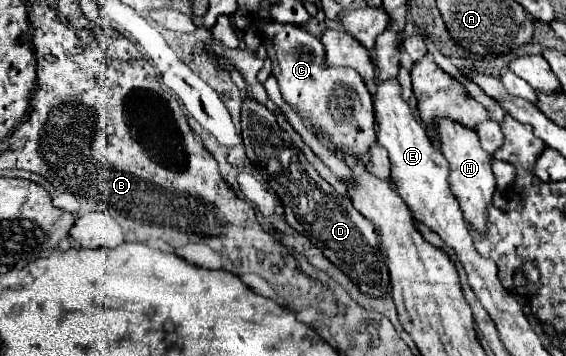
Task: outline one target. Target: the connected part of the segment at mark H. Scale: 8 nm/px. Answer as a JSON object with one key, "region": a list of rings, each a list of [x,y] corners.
{"region":[[[443,117],[443,121],[435,121],[435,129],[439,133],[439,151],[449,163],[449,185],[461,205],[463,217],[473,229],[483,233],[487,223],[487,205],[491,205],[493,191],[497,187],[495,175],[491,171],[493,157],[481,149],[477,133],[473,129],[459,125],[457,121]]]}

